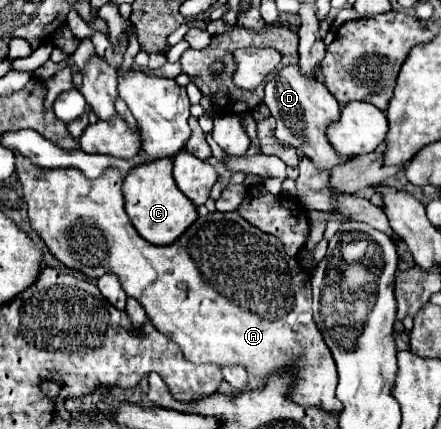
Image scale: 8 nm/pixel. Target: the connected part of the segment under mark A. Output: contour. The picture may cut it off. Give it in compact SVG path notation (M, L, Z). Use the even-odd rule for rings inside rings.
M16 155L16 159L16 173L24 187L30 225L62 265L76 269L90 279L114 273L120 279L122 289L146 309L152 325L180 345L188 361L196 365L216 363L220 367L240 363L256 379L264 379L290 365L296 371L296 383L290 391L290 397L296 403L332 411L342 409L342 403L334 395L336 365L312 319L310 273L304 271L294 257L286 255L276 237L248 225L238 211L214 211L208 217L198 217L172 245L150 245L136 233L124 211L122 179L116 171L108 171L108 175L102 175L100 179L88 179L76 169L38 169L22 155ZM190 235L196 235L196 265L194 255L190 253L194 251L194 239Z

